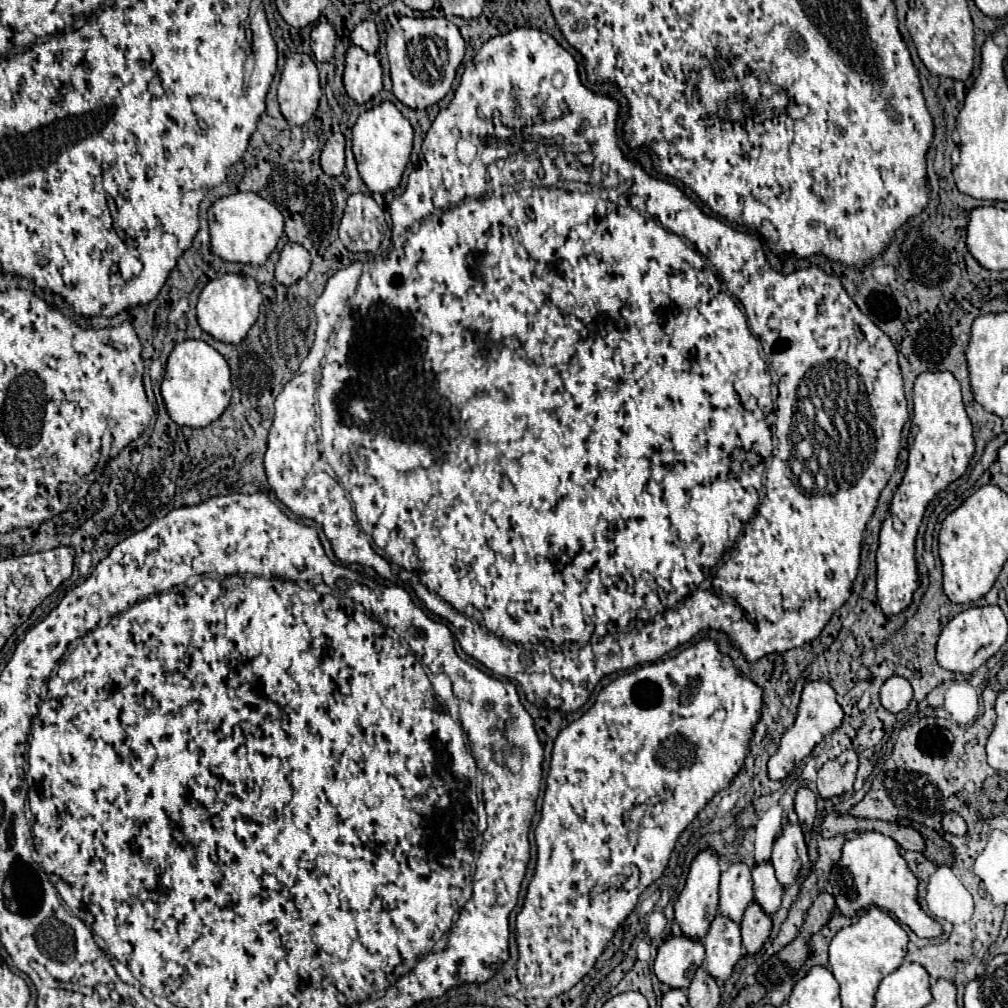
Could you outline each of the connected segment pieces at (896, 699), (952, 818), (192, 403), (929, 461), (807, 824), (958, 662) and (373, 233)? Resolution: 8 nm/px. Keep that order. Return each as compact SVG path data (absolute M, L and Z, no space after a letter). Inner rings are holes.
M901 676L889 678L881 688L881 704L887 712L897 714L897 712L905 710L909 706L911 698L913 698L913 690L909 688L909 682Z
M951 812L951 814L947 814L943 818L943 830L951 832L951 834L957 834L957 836L963 836L967 832L967 824L965 824L965 820L959 814Z
M185 340L173 348L165 368L161 394L167 414L179 426L205 428L215 422L231 400L231 374L225 358L203 340Z
M951 372L919 374L913 400L915 416L911 422L909 466L893 496L889 516L883 522L877 550L877 604L887 618L907 610L913 602L913 592L919 588L915 538L929 502L965 474L975 454L973 428L961 400L961 386Z
M799 788L797 798L795 798L795 812L799 816L799 824L803 828L806 840L810 837L813 822L817 816L817 795L813 794L809 788Z
M999 606L969 608L959 612L943 628L937 642L937 662L941 668L959 674L973 674L1007 642L1007 620Z
M353 194L339 226L339 240L349 252L375 252L387 230L383 210L367 194Z

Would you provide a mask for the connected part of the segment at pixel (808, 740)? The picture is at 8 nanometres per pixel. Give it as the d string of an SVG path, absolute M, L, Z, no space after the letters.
M819 680L819 682L809 682L805 684L803 688L803 694L801 694L801 702L799 702L799 714L797 714L797 720L793 724L793 728L789 728L789 732L783 734L781 742L779 742L779 750L769 758L769 764L767 764L767 770L769 770L769 778L771 780L783 780L791 768L795 764L799 764L805 756L811 754L811 750L831 732L835 732L841 722L843 722L843 708L837 704L837 694L835 690Z

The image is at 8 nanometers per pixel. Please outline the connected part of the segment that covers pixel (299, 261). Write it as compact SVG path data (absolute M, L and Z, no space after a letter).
M287 244L275 266L275 280L283 286L291 286L301 280L311 266L309 252L299 244Z

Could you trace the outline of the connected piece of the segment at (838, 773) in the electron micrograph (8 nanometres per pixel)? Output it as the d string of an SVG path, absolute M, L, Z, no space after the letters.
M843 752L837 760L825 764L817 774L817 790L821 798L835 798L853 790L857 766L857 752Z

